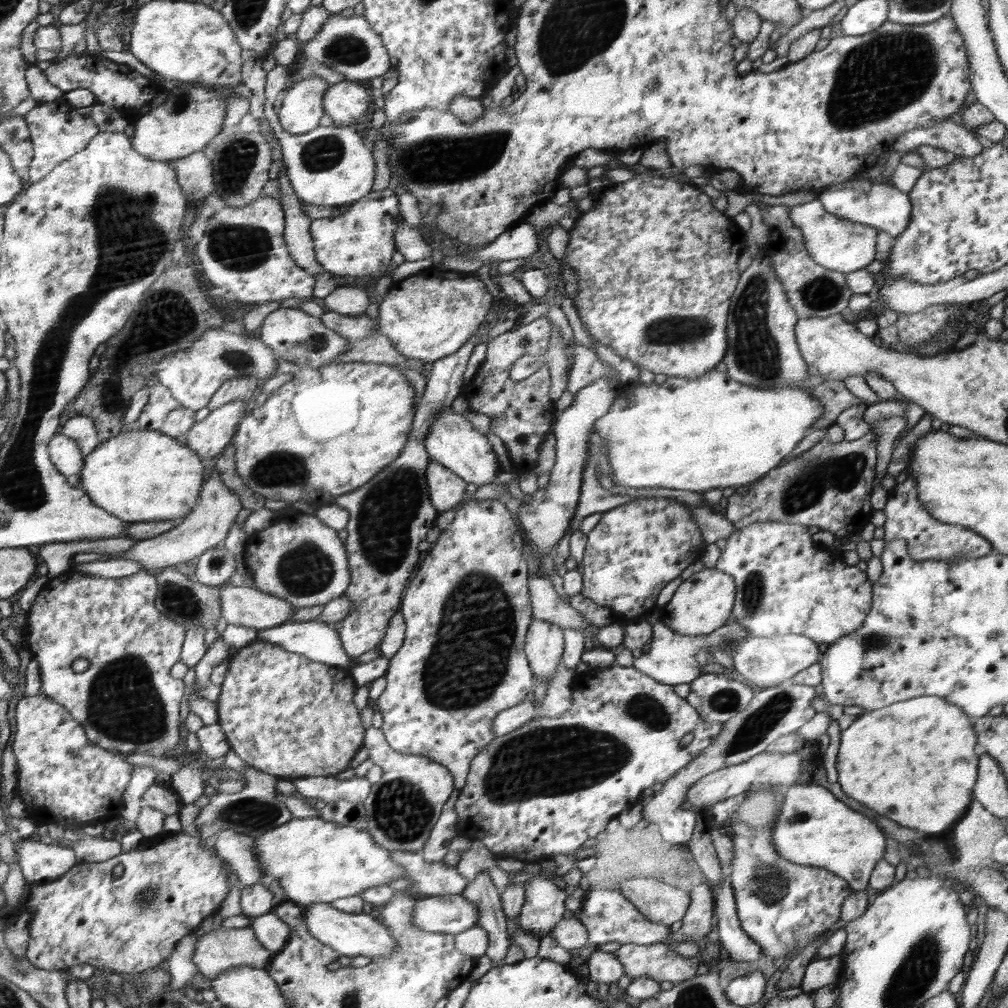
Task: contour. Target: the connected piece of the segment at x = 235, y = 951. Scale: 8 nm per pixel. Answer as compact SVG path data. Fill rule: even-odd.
M250 926L235 929L222 927L199 938L194 962L200 968L200 972L213 981L227 973L228 970L234 970L237 966L266 968L273 956L271 950L259 942L258 936Z

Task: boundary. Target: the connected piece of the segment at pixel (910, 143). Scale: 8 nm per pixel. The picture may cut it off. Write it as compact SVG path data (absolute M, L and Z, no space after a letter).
M948 118L928 128L919 126L914 130L909 130L899 137L894 148L896 151L907 153L923 144L949 150L953 152L952 154L964 156L964 158L974 158L982 154L984 148L974 134Z

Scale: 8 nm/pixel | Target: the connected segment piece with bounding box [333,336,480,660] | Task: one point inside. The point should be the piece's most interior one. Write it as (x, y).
(388, 518)

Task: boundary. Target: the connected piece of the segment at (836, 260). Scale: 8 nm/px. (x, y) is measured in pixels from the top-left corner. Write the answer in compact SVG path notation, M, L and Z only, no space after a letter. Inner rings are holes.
M818 198L794 207L791 210L791 219L803 231L803 242L810 258L824 268L841 273L851 273L868 266L876 256L876 234L878 229L862 222L852 222L848 218L840 218L826 210Z

